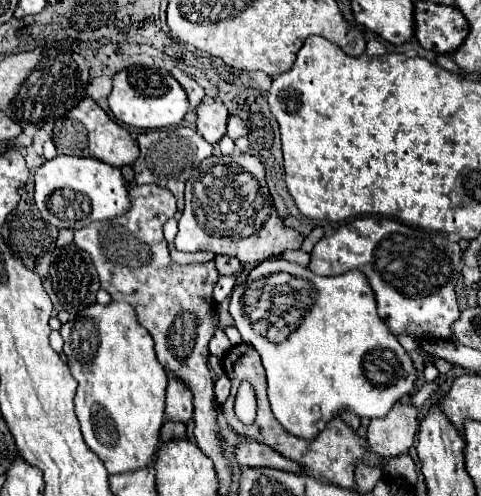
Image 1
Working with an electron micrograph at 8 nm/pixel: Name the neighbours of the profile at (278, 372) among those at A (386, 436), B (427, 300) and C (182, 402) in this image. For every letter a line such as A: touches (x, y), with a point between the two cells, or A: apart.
A: touches (388, 410)
B: touches (369, 286)
C: apart

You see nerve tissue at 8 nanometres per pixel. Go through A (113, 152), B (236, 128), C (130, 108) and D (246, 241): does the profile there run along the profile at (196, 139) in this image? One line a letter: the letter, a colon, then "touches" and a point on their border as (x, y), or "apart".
A: touches (139, 151)
B: apart
C: touches (163, 128)
D: touches (188, 178)

